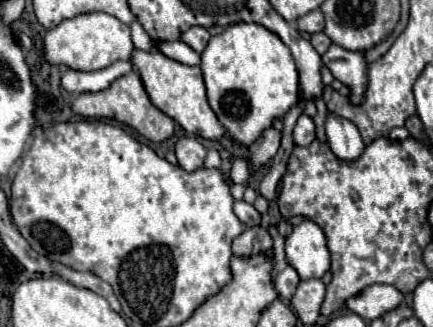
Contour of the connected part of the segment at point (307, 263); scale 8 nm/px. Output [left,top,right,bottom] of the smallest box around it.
[285,219,329,281]

